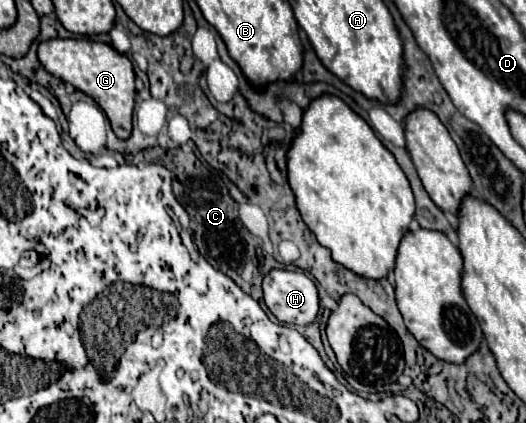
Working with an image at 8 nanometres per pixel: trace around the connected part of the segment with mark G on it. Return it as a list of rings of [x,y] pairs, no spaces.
[[[53,38],[39,42],[37,46],[37,56],[43,68],[61,78],[63,82],[71,84],[73,88],[89,94],[107,114],[113,132],[119,138],[129,138],[131,134],[131,114],[133,114],[133,104],[135,104],[135,74],[133,74],[133,64],[131,60],[117,52],[113,46],[105,42],[93,42],[87,38]]]

